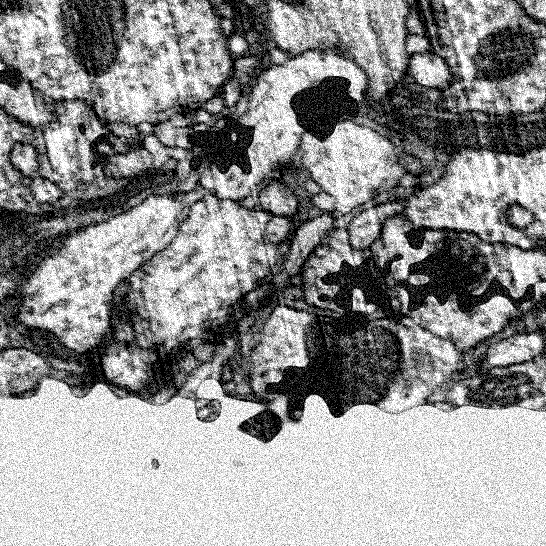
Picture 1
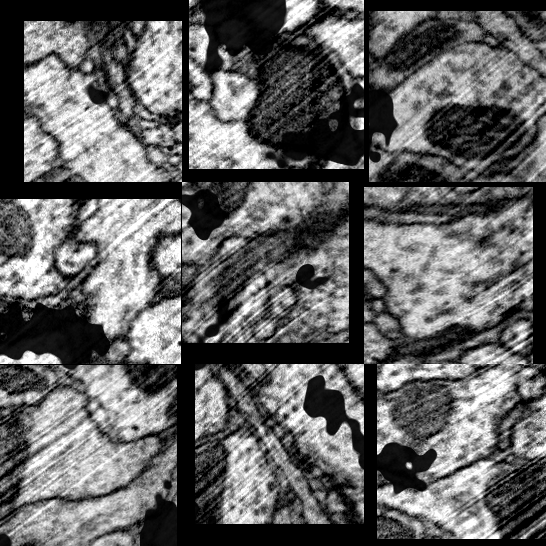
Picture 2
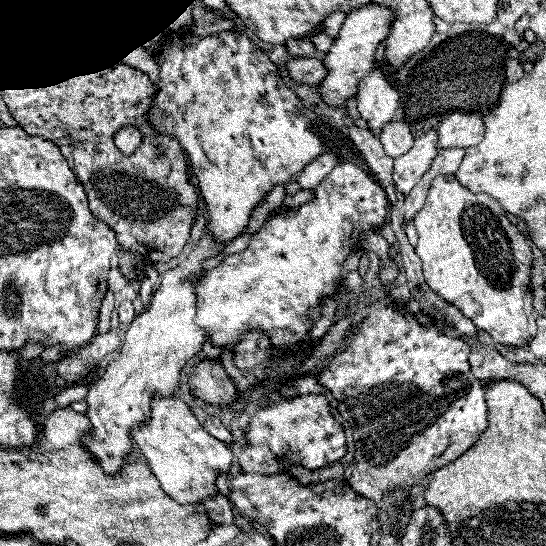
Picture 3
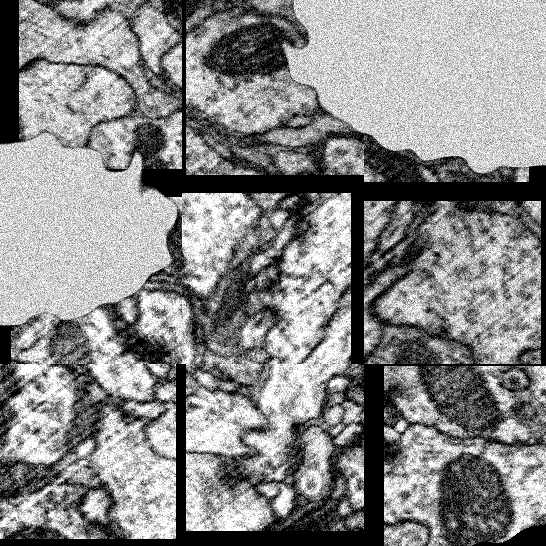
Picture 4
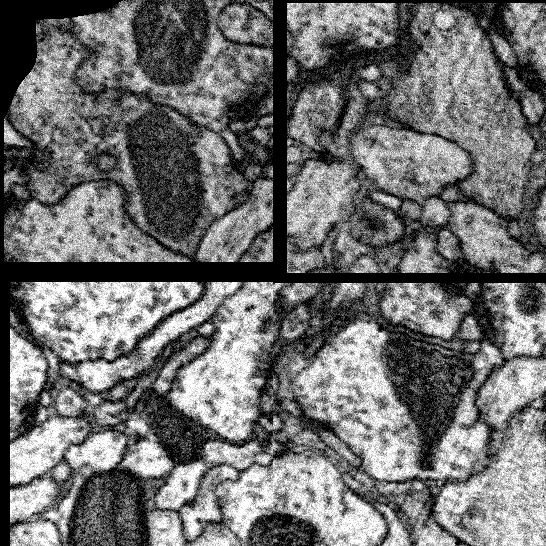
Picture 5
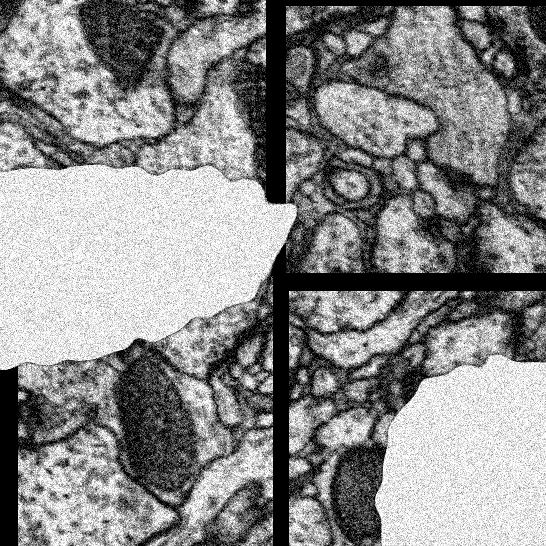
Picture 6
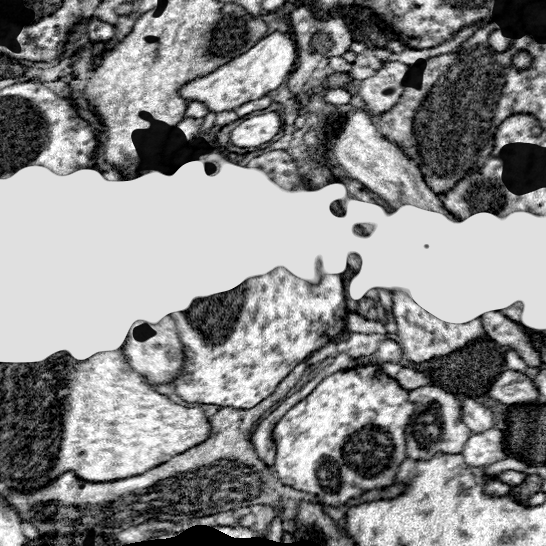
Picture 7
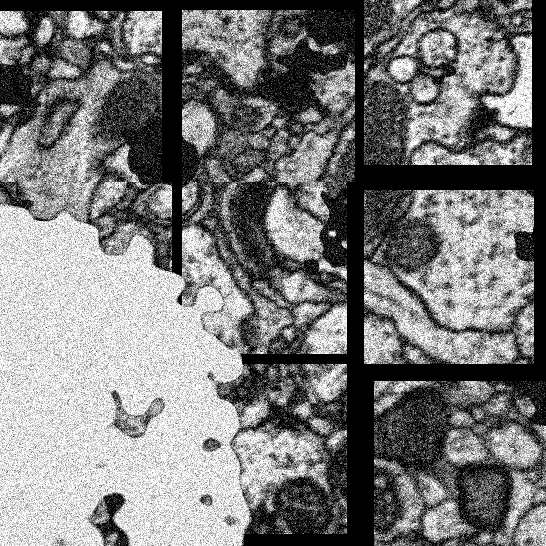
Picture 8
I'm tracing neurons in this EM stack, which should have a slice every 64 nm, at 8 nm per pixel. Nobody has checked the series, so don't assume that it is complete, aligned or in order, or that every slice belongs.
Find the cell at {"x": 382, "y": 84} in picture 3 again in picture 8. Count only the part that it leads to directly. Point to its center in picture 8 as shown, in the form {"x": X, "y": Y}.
{"x": 515, "y": 448}

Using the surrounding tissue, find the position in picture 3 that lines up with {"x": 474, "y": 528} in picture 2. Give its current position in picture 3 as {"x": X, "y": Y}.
{"x": 419, "y": 459}

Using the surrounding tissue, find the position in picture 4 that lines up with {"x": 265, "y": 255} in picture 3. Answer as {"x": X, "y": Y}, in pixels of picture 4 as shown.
{"x": 328, "y": 288}

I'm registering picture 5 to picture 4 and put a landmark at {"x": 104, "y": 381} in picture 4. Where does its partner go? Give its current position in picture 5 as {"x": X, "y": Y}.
{"x": 501, "y": 227}

